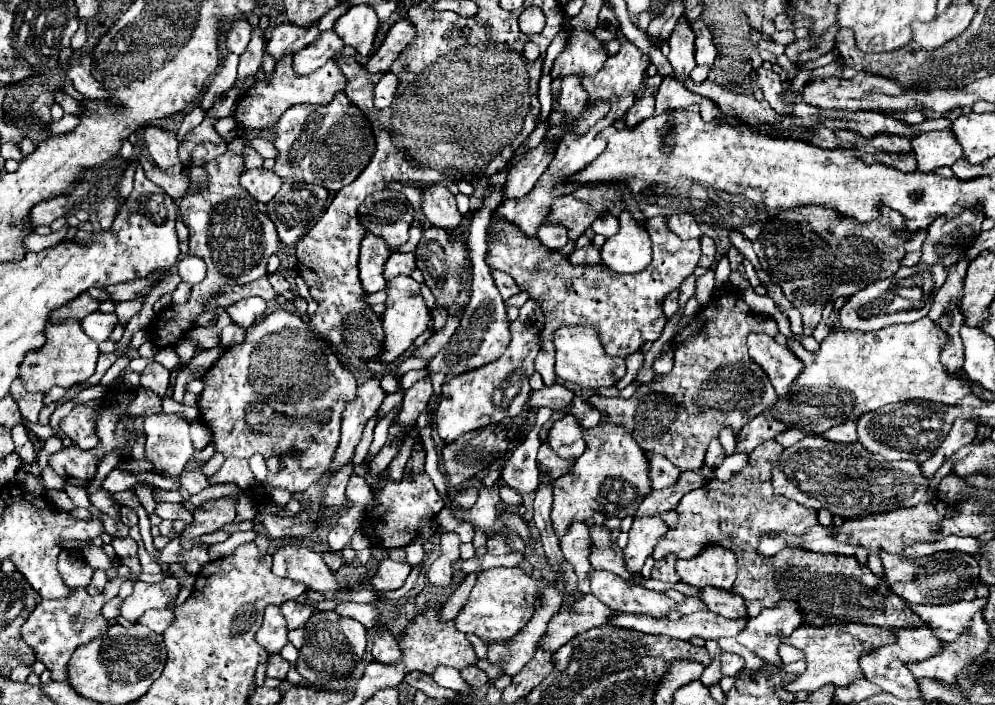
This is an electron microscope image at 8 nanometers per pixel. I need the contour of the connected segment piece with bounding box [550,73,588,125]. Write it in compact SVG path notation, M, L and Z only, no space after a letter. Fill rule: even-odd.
M580 73L562 77L562 91L560 91L560 97L554 101L554 113L550 115L550 125L560 123L564 111L578 115L588 103L588 93L584 93L580 79L582 79Z

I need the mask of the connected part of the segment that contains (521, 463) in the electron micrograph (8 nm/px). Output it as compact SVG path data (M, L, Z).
M538 409L538 419L534 429L528 433L524 443L512 453L512 457L506 461L502 469L502 483L516 489L520 495L532 493L538 485L538 471L536 471L536 453L540 447L538 431L542 423L552 415L550 409Z

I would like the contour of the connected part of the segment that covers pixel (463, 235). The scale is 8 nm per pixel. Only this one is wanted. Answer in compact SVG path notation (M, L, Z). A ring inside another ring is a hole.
M460 223L456 229L444 229L448 233L448 241L466 241L468 239L468 223Z

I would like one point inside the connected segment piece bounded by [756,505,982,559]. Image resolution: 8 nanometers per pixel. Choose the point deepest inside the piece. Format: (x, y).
(911, 533)

